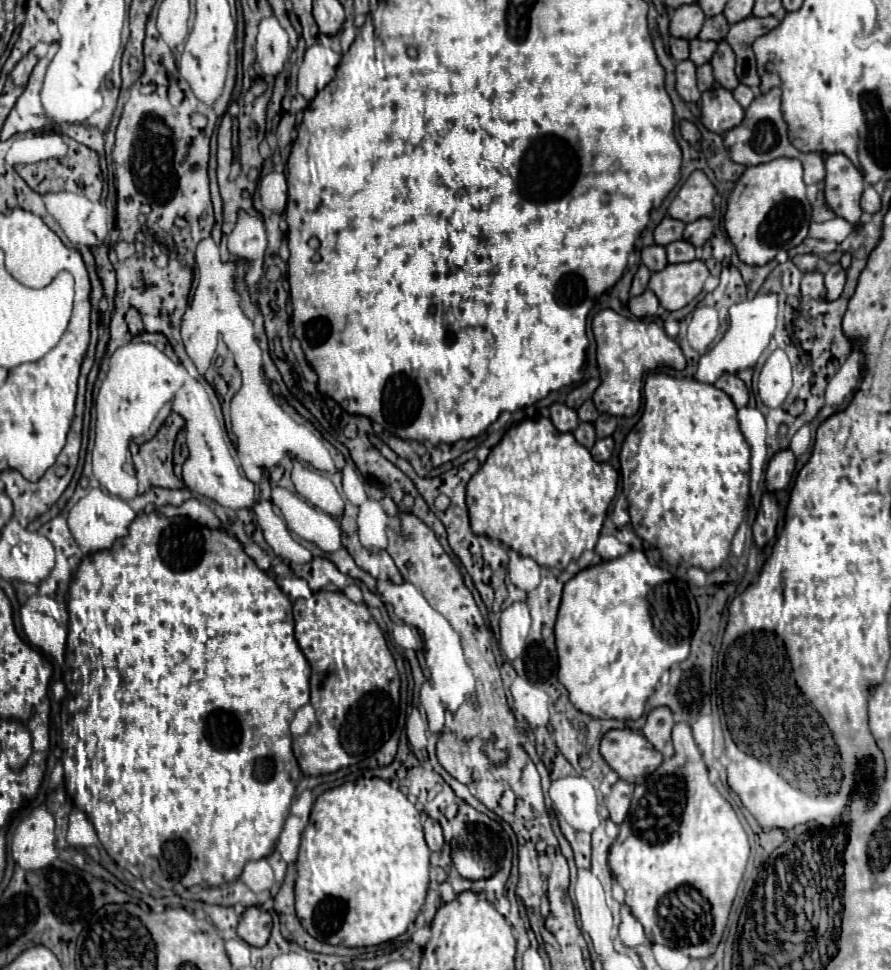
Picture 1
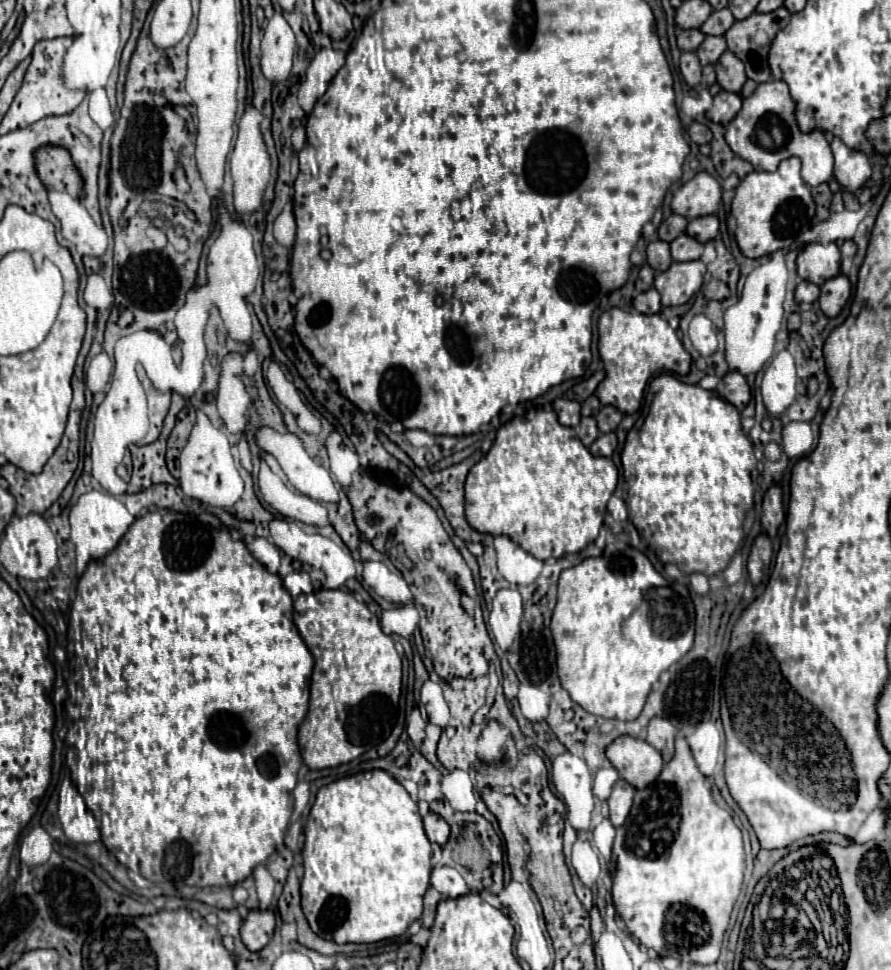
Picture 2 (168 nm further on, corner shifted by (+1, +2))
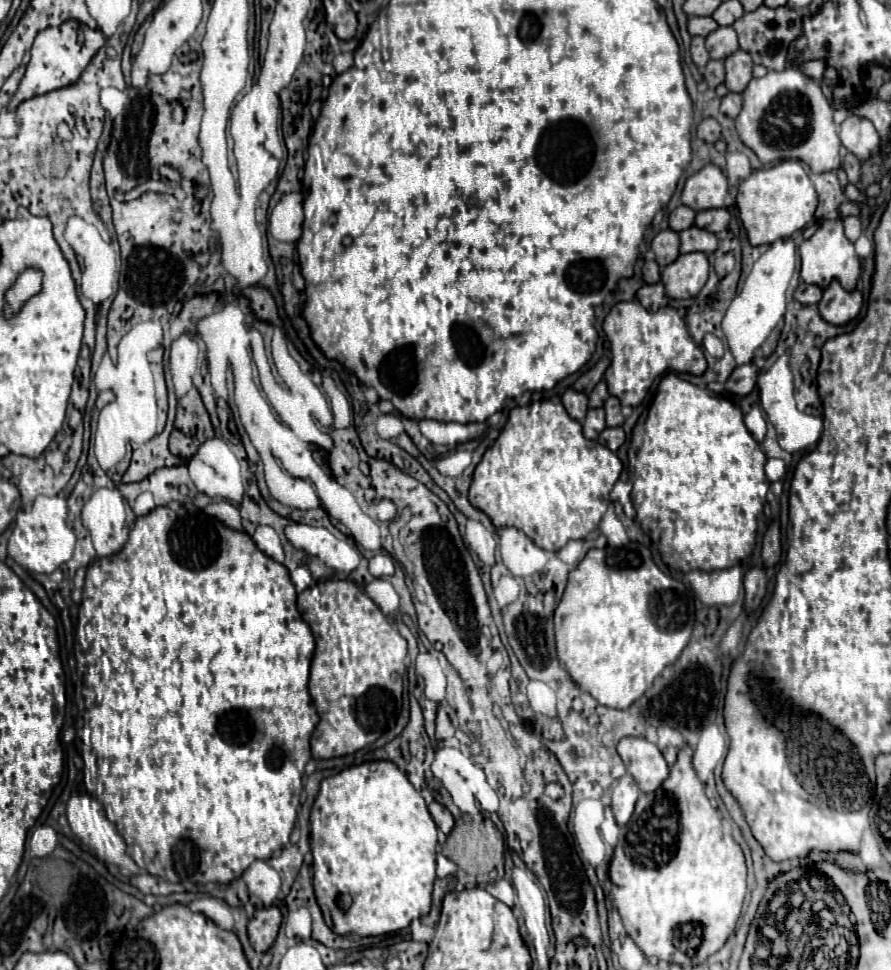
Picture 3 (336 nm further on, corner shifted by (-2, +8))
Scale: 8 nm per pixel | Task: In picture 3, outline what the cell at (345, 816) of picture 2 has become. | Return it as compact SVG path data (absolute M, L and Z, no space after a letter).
M373 760L325 778L311 808L313 888L325 924L335 934L355 932L359 936L379 936L407 928L413 918L429 914L437 832L423 796L393 762Z

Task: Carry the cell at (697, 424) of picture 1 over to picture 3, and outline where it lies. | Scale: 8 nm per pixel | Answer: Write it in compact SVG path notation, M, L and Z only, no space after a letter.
M667 373L661 378L657 386L655 400L649 408L647 420L645 420L645 436L641 440L641 446L635 450L635 446L629 448L629 472L633 476L633 490L631 490L631 500L635 508L635 520L641 524L641 528L651 536L651 542L657 546L657 550L663 556L663 562L671 568L677 568L681 572L689 570L723 570L739 564L743 558L747 558L755 546L755 532L757 532L757 516L762 514L765 498L769 490L769 482L765 478L763 466L765 466L765 454L761 446L755 442L751 432L743 424L743 412L737 404L729 402L723 396L717 396L709 392L707 388L699 388L687 380L681 380L676 373Z

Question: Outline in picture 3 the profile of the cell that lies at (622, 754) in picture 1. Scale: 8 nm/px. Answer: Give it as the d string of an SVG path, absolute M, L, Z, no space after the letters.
M645 738L619 740L617 754L643 792L655 792L669 774L667 762L659 748Z

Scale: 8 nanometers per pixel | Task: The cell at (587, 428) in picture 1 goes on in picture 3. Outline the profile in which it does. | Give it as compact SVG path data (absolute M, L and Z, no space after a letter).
M593 408L587 412L583 420L583 434L589 440L597 440L597 436L605 430L605 412L603 408Z

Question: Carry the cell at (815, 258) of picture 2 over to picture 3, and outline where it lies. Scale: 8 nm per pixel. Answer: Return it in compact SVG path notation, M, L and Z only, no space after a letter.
M841 218L825 220L809 240L803 240L803 244L799 246L799 254L801 254L801 278L807 284L817 284L825 288L833 278L837 278L843 284L843 288L847 290L855 288L857 278L861 274L861 264L859 256L853 250L853 244L843 234Z

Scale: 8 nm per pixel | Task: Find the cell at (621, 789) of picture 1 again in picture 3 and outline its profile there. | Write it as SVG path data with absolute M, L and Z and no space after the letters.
M625 774L623 778L617 780L617 784L613 788L613 794L611 794L611 810L613 810L615 820L617 820L619 826L627 824L627 820L631 818L635 802L639 798L639 792L641 790L635 784L631 774Z

